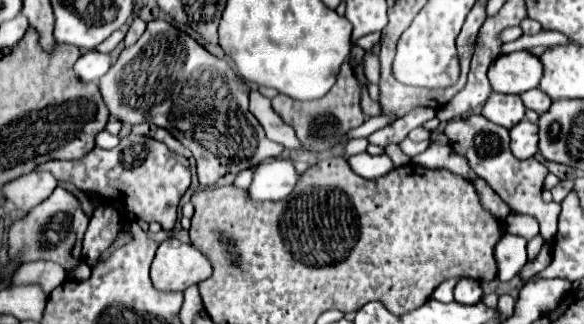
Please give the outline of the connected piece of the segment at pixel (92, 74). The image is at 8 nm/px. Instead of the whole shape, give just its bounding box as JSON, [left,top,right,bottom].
[74,50,110,82]

